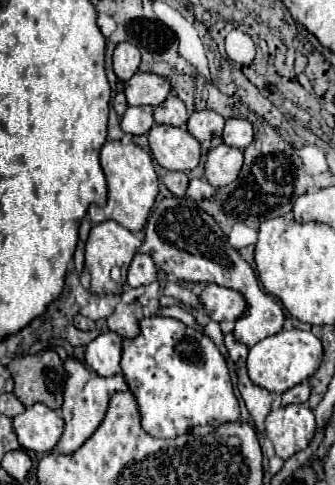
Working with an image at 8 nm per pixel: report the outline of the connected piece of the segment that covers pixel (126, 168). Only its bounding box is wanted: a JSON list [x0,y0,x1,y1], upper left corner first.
[87,140,157,232]

